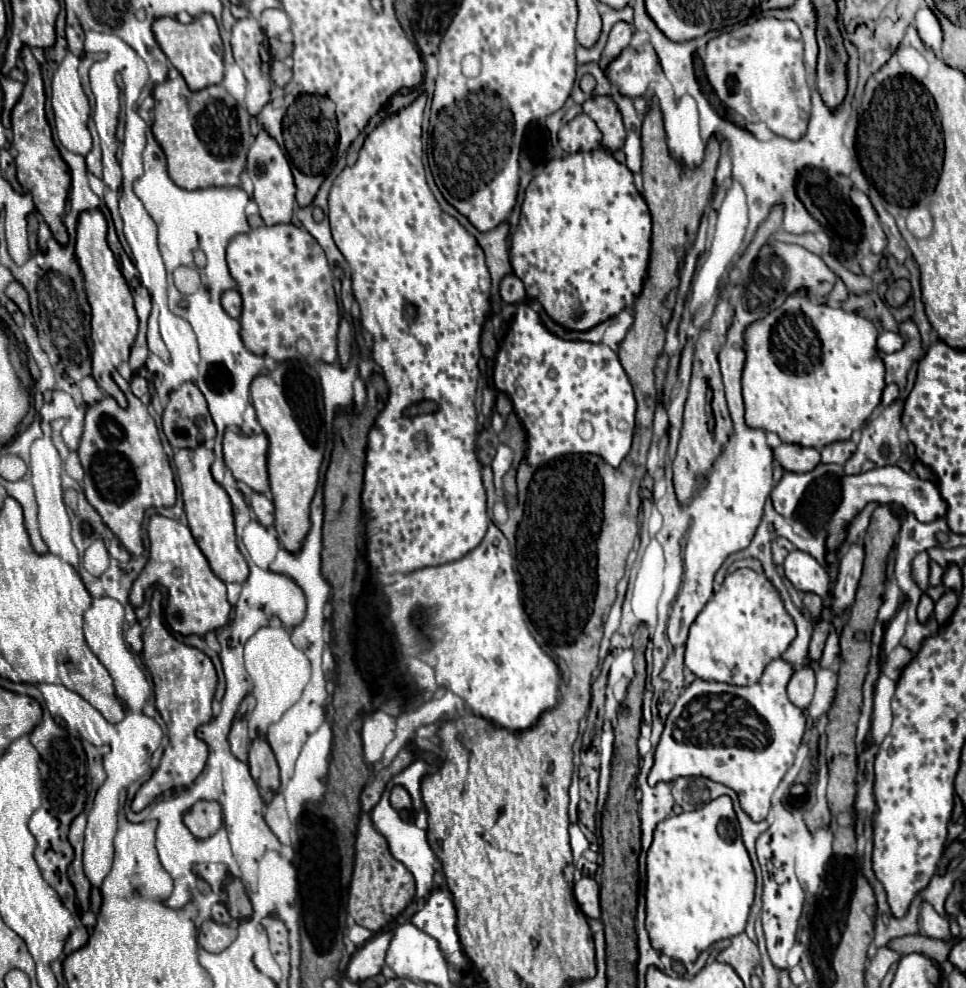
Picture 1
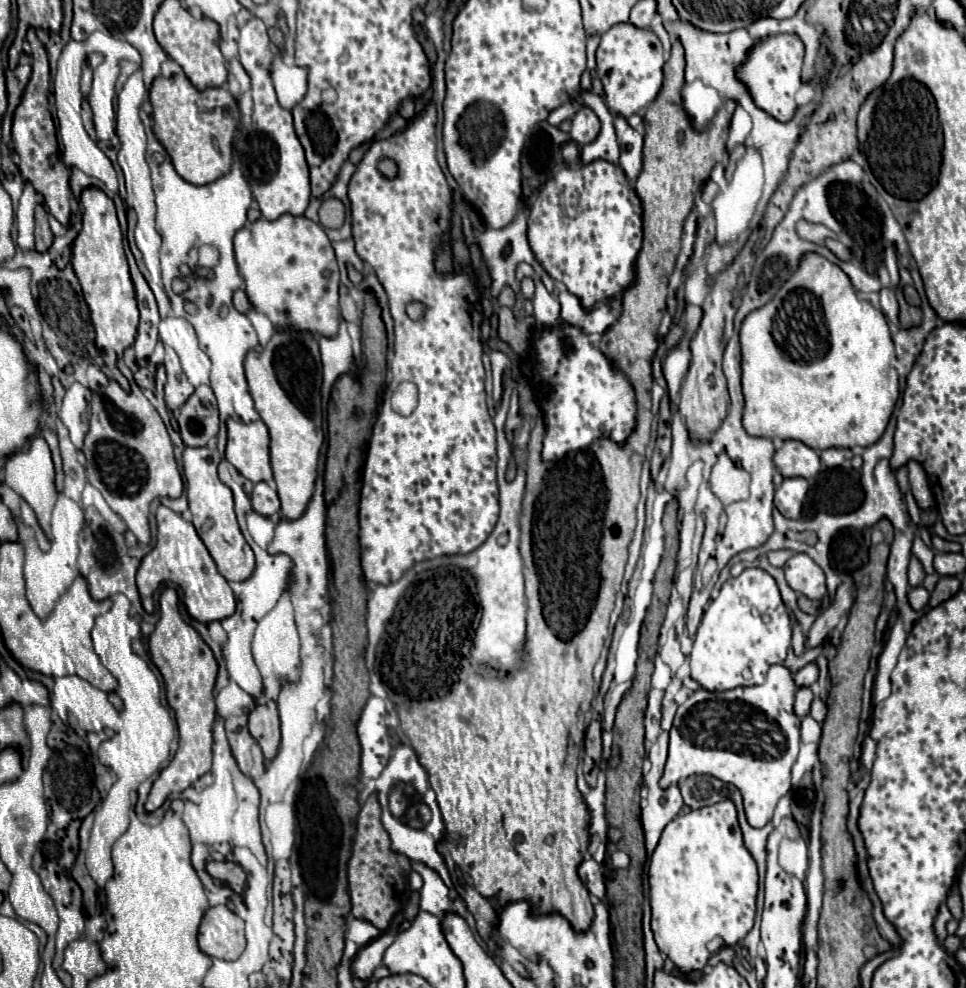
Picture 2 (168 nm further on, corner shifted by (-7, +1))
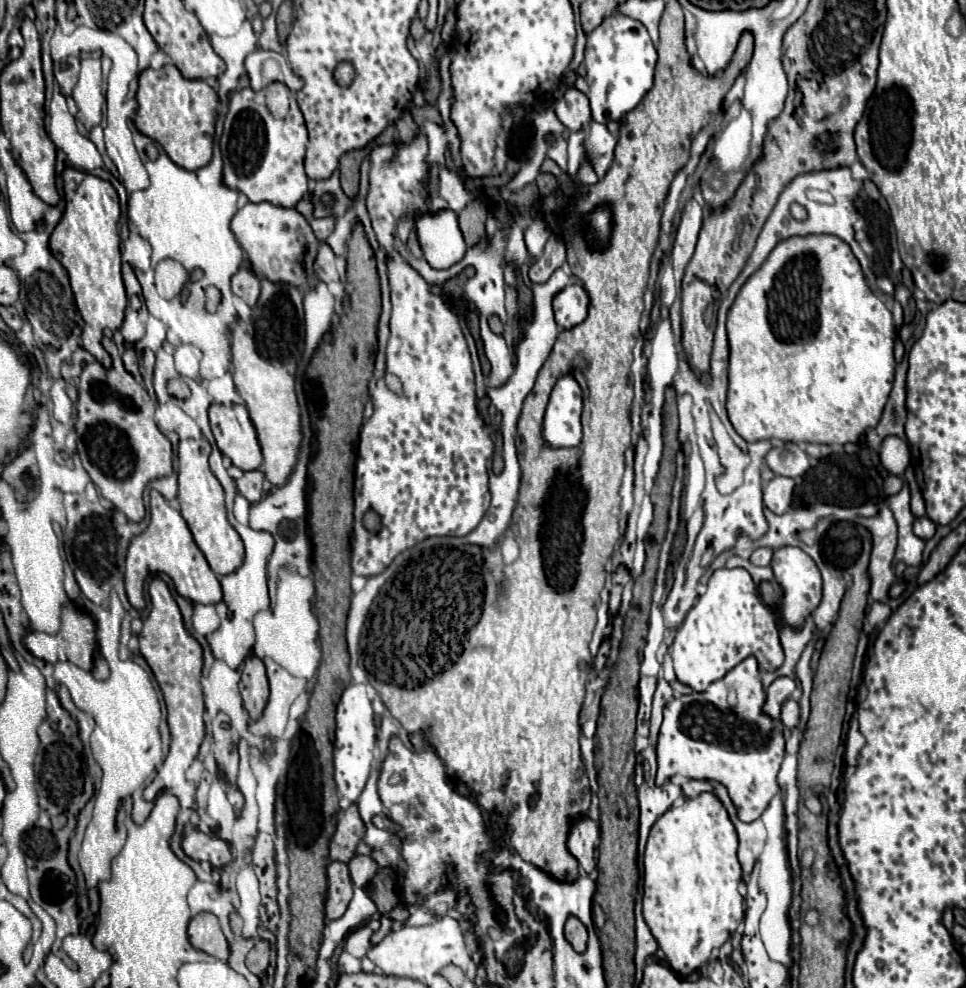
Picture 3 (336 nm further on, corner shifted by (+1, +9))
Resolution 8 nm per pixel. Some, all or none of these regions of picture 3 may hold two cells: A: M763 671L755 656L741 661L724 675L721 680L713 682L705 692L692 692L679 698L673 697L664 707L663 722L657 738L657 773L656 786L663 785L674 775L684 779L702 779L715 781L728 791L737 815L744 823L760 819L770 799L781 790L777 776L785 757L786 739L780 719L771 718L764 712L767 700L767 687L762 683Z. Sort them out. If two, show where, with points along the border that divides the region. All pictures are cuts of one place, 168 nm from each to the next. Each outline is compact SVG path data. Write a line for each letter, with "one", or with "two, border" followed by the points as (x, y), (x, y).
A: one

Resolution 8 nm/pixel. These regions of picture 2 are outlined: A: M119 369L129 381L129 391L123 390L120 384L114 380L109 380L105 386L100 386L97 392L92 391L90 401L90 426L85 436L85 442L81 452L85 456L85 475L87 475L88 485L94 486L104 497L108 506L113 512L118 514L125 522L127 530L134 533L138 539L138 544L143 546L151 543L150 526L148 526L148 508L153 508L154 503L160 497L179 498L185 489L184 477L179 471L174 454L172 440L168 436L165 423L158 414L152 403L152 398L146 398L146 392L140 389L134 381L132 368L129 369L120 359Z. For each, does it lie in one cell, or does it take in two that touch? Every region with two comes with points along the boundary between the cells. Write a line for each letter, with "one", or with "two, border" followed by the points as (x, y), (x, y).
A: one

